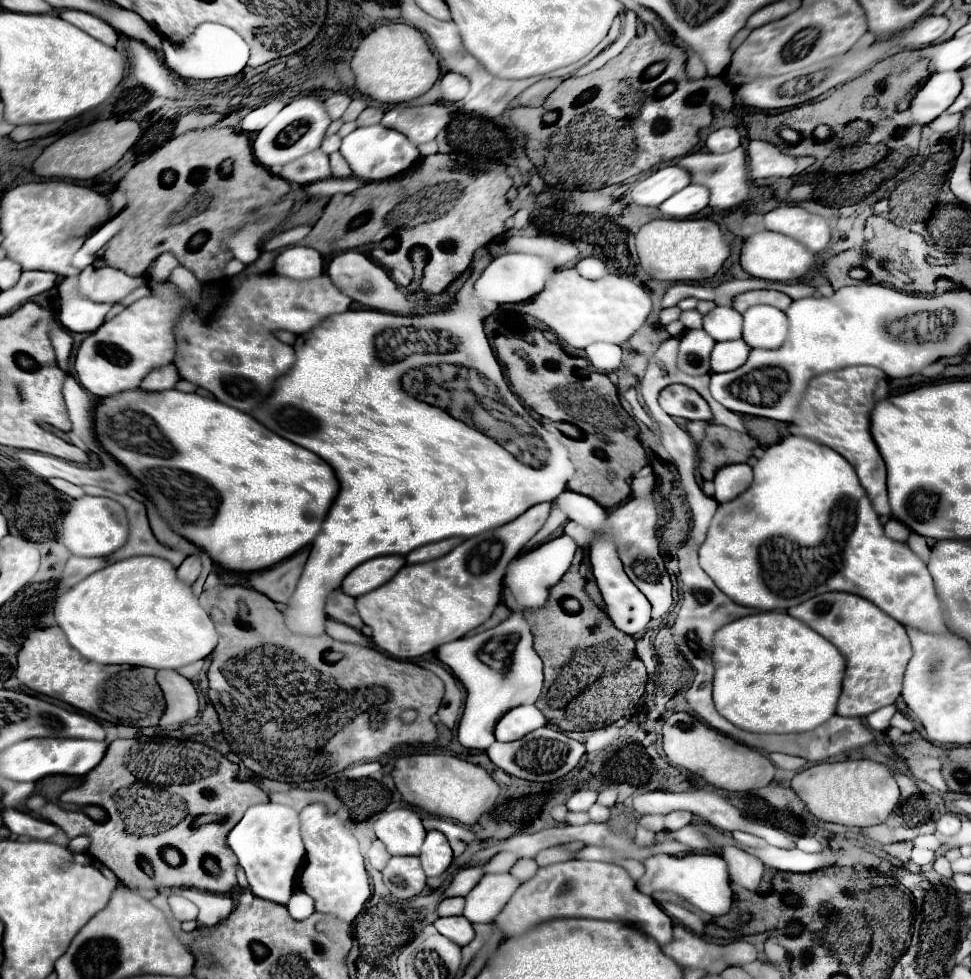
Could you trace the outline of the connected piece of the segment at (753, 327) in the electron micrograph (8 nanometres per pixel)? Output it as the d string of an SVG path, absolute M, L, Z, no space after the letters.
M754 305L744 313L742 339L750 347L776 349L784 343L788 331L786 315L772 305Z

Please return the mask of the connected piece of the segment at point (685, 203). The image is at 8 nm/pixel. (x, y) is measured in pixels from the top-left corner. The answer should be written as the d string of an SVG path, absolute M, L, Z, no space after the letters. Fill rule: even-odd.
M692 183L684 187L680 193L672 195L668 201L664 201L664 205L660 205L660 211L664 213L664 217L686 219L702 211L706 205L708 205L708 189Z

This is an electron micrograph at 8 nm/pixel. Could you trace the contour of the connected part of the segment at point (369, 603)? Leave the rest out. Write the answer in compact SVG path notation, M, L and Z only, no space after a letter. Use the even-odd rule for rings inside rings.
M538 503L518 519L466 539L440 559L404 565L388 583L356 597L356 611L364 625L372 629L374 647L396 659L412 659L434 651L438 645L456 641L482 625L500 603L502 575L508 561L542 529L550 507L552 503ZM474 559L478 559L478 567L472 563Z

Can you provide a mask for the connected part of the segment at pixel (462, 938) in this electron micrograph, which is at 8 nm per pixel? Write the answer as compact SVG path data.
M442 917L434 923L438 933L454 941L456 945L464 947L474 939L474 929L466 917Z

